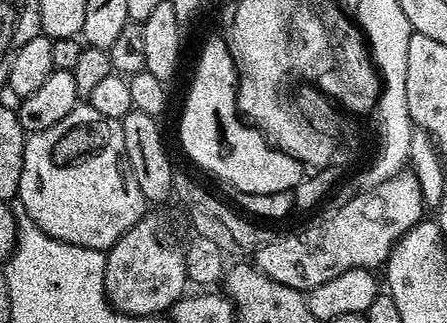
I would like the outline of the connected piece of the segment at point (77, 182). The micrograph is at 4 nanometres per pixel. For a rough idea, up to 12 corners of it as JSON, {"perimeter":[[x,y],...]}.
{"perimeter":[[78,103],[25,138],[16,200],[107,251],[146,216],[120,121]]}

